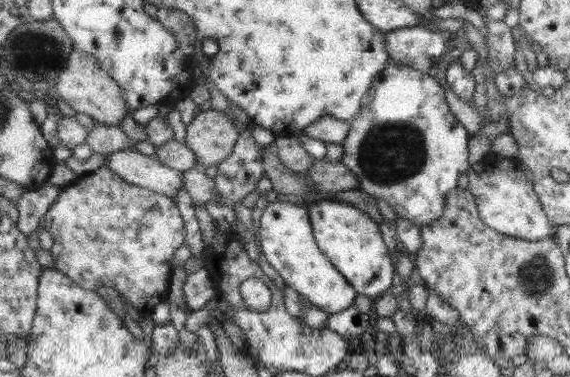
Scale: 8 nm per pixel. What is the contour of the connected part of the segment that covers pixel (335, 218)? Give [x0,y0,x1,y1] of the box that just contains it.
[308,198,394,299]

